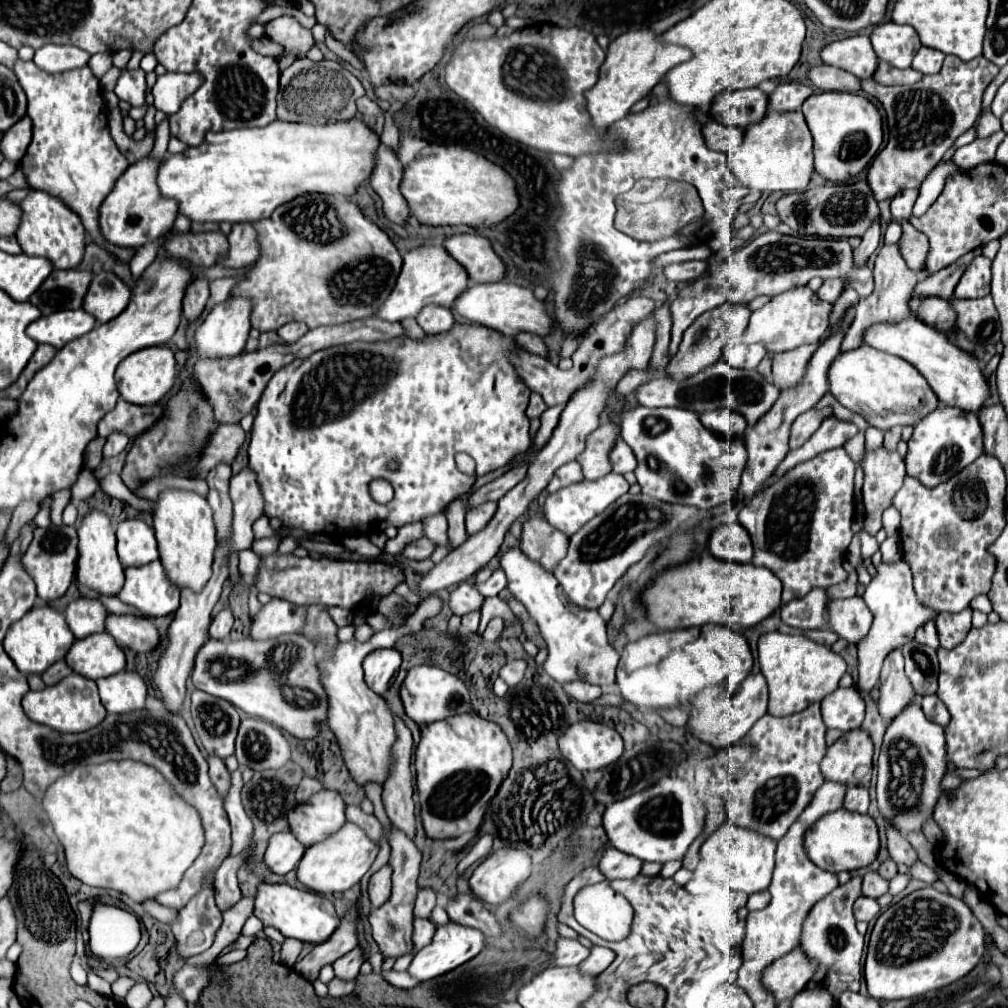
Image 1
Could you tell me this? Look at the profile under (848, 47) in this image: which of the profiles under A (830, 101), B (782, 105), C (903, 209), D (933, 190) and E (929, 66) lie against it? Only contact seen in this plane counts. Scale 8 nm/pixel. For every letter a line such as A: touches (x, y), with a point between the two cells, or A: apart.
A: apart
B: apart
C: apart
D: apart
E: apart

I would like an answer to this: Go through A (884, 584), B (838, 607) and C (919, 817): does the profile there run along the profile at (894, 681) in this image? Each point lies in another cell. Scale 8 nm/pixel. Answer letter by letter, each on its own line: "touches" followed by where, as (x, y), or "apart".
A: touches (883, 660)
B: apart
C: touches (899, 710)

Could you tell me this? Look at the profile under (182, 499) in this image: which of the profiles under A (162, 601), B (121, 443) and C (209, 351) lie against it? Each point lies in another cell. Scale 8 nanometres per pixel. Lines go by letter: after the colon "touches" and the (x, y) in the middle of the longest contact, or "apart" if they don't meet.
A: touches (168, 574)
B: apart
C: apart

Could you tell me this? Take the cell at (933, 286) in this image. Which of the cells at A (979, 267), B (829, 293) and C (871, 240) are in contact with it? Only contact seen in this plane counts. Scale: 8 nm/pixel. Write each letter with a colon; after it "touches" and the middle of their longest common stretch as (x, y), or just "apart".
A: touches (964, 271)
B: apart
C: apart

